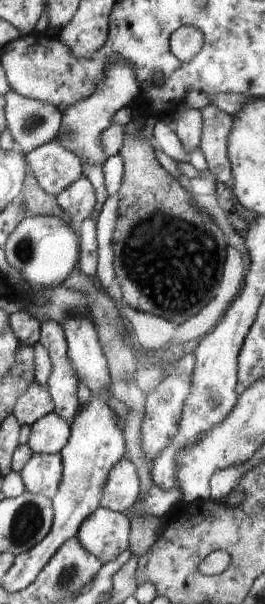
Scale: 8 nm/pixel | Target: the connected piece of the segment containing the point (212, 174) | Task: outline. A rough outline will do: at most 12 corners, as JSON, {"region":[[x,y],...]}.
{"region":[[214,105],[202,119],[198,148],[207,174],[229,185],[226,140],[232,116]]}

